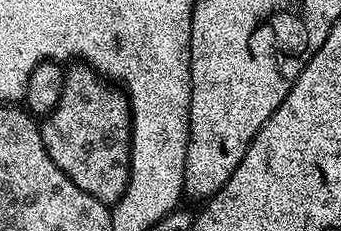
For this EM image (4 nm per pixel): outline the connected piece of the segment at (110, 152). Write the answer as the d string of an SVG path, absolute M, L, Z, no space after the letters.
M83 66L75 68L63 77L61 102L59 107L51 111L50 116L42 121L43 141L45 150L49 150L49 158L57 162L64 172L85 194L93 194L102 204L114 206L125 194L125 186L131 173L131 105L118 87L109 87L106 79L100 78L95 69Z

